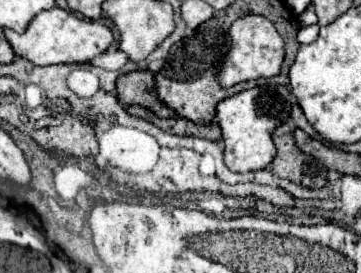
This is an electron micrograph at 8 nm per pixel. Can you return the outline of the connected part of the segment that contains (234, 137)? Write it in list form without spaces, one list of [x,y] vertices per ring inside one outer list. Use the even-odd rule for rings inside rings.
[[[264,85],[242,91],[218,103],[216,107],[216,121],[222,129],[224,141],[224,165],[234,173],[248,173],[266,169],[274,159],[274,143],[272,131],[282,123],[280,117],[288,117],[292,107],[292,97],[288,87],[284,85]]]

